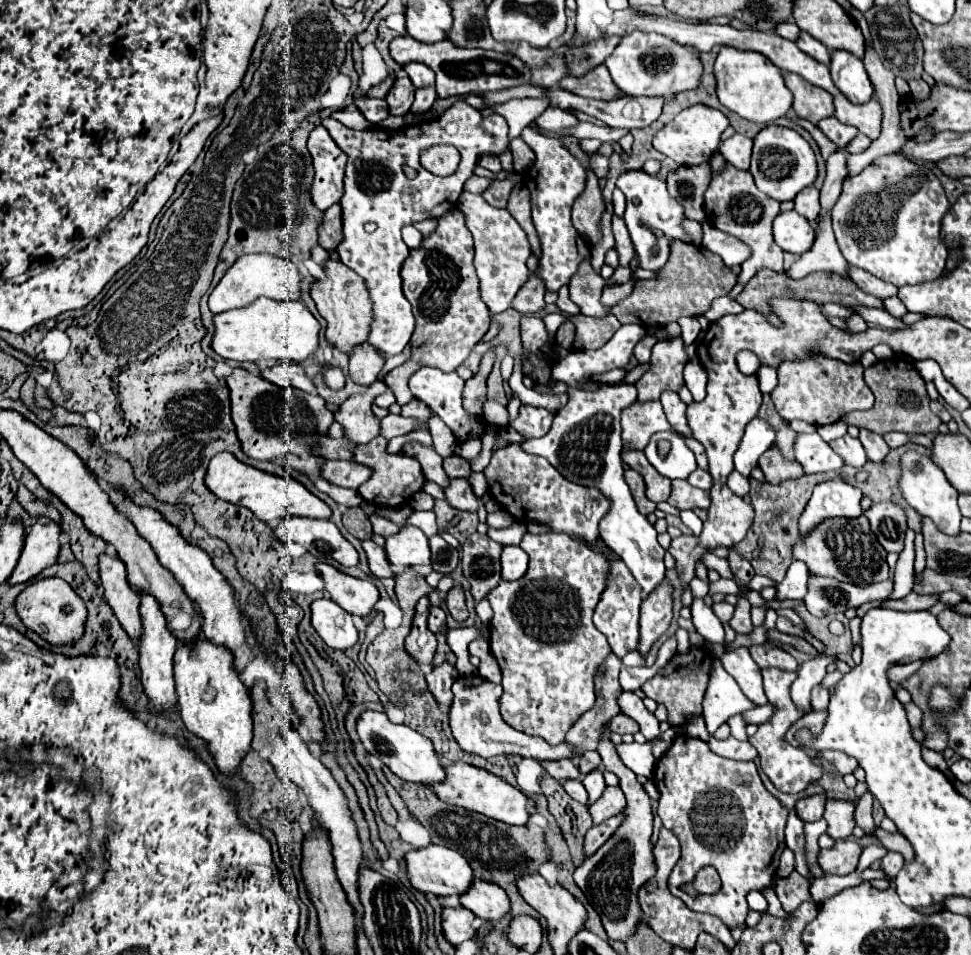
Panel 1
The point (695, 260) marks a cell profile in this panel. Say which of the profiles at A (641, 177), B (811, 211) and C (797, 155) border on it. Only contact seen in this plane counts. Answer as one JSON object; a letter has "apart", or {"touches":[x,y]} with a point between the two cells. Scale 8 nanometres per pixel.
{"A":{"touches":[669,250]},"B":"apart","C":"apart"}

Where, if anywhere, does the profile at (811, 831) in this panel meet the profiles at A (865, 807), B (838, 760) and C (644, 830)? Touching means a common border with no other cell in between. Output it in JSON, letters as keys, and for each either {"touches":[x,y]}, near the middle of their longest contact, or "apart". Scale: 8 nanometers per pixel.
{"A":"apart","B":"apart","C":"apart"}

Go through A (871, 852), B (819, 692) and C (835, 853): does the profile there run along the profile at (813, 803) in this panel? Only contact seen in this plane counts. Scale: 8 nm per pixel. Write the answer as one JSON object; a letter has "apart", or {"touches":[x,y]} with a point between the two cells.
{"A":"apart","B":"apart","C":"apart"}

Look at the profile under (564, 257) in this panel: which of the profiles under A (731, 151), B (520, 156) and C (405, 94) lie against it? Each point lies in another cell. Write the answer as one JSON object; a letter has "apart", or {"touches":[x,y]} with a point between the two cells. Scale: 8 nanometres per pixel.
{"A":"apart","B":{"touches":[533,152]},"C":"apart"}

